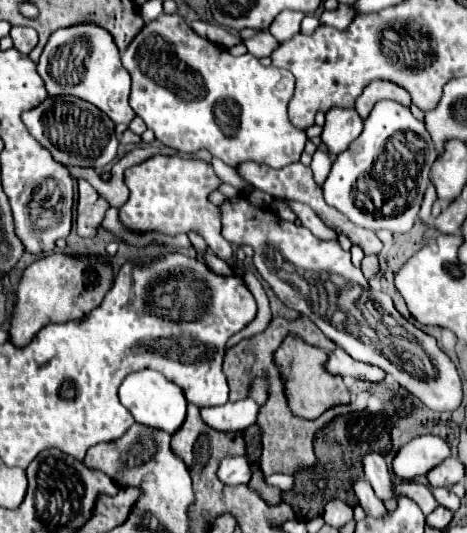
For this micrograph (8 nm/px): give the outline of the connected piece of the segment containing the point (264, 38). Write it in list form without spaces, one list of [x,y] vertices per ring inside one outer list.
[[[261,30],[253,38],[246,39],[245,46],[247,46],[249,54],[253,54],[257,58],[265,58],[265,56],[273,54],[273,50],[279,46],[279,42],[267,30]]]

